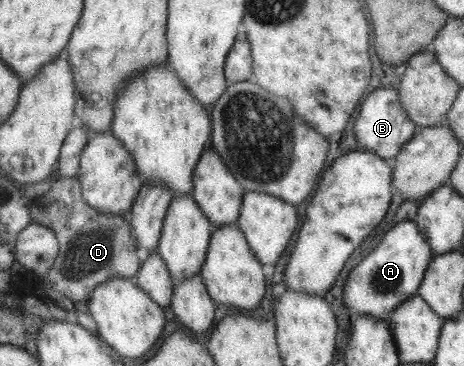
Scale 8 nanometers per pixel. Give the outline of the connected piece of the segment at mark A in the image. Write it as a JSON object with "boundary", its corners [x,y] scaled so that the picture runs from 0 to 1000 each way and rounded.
{"boundary":[[[886,593],[884,601],[849,612],[808,678],[746,754],[737,781],[737,831],[750,847],[754,885],[772,863],[832,877],[864,825],[899,803],[901,779],[933,697],[916,645]]]}

